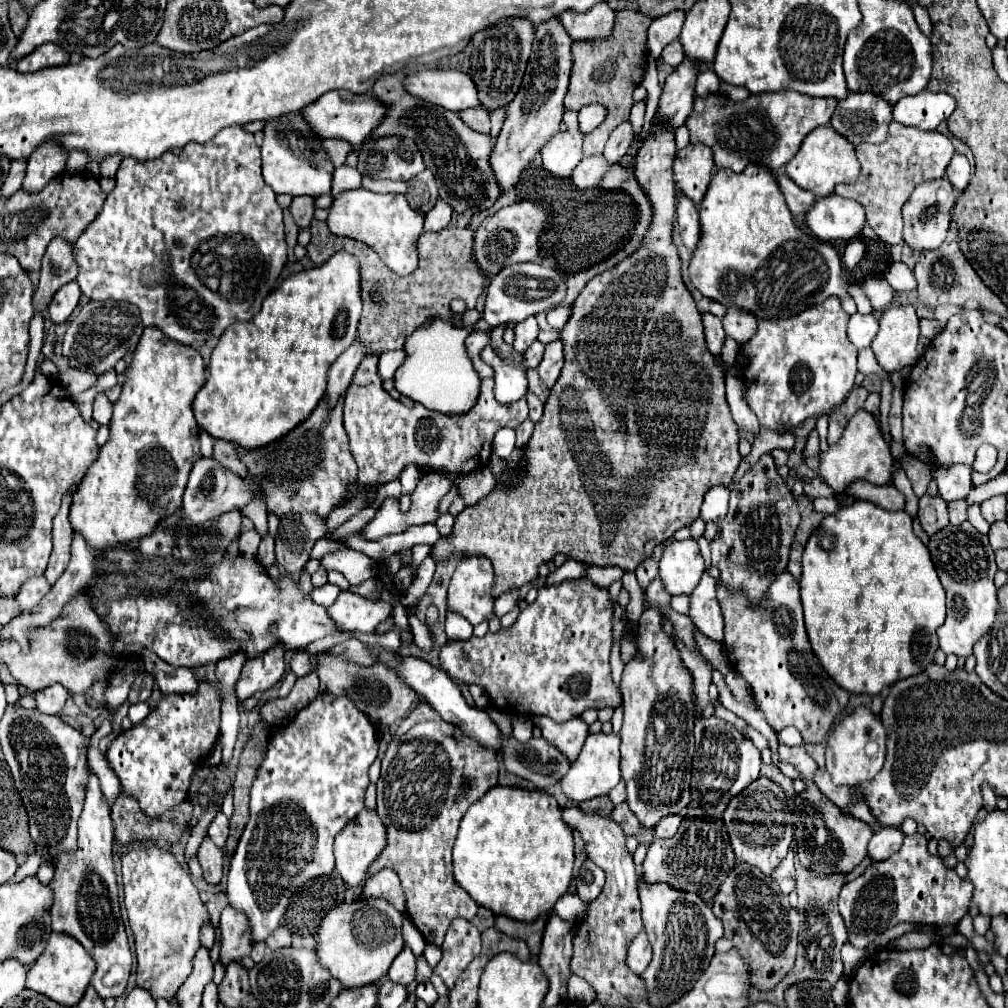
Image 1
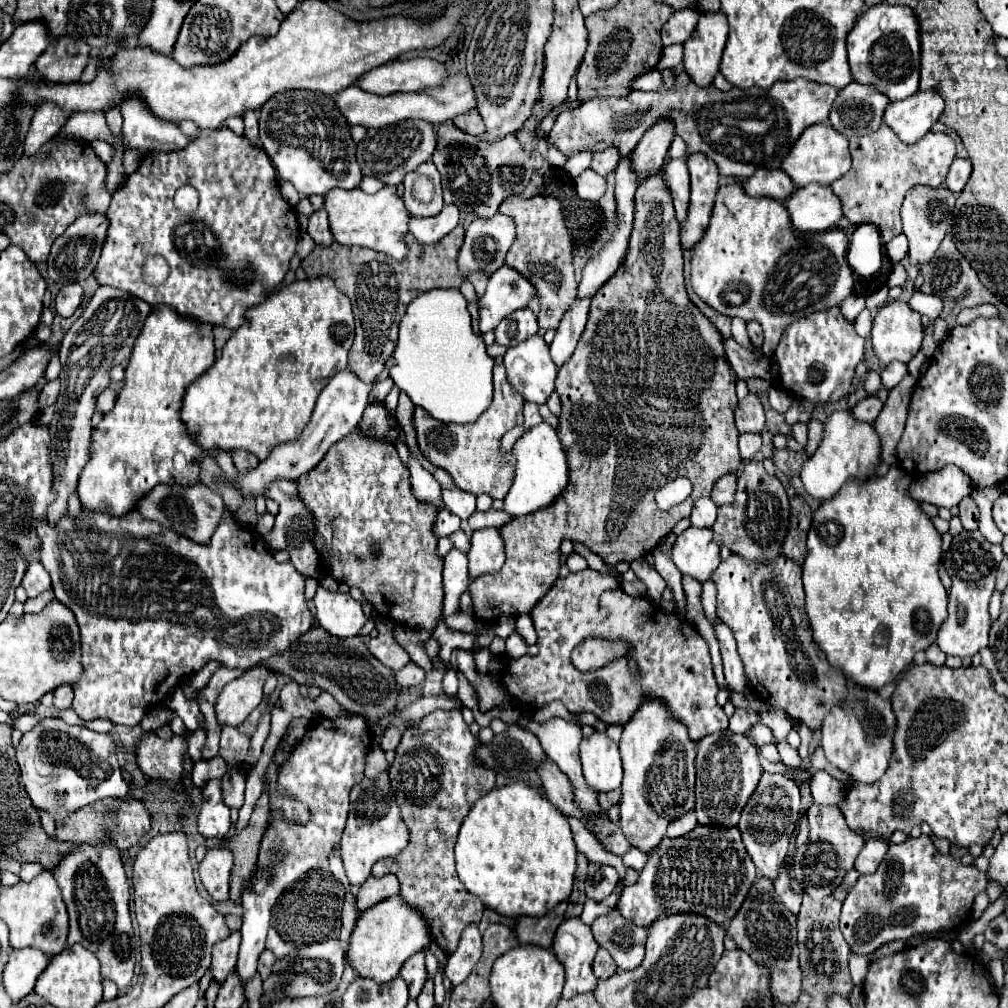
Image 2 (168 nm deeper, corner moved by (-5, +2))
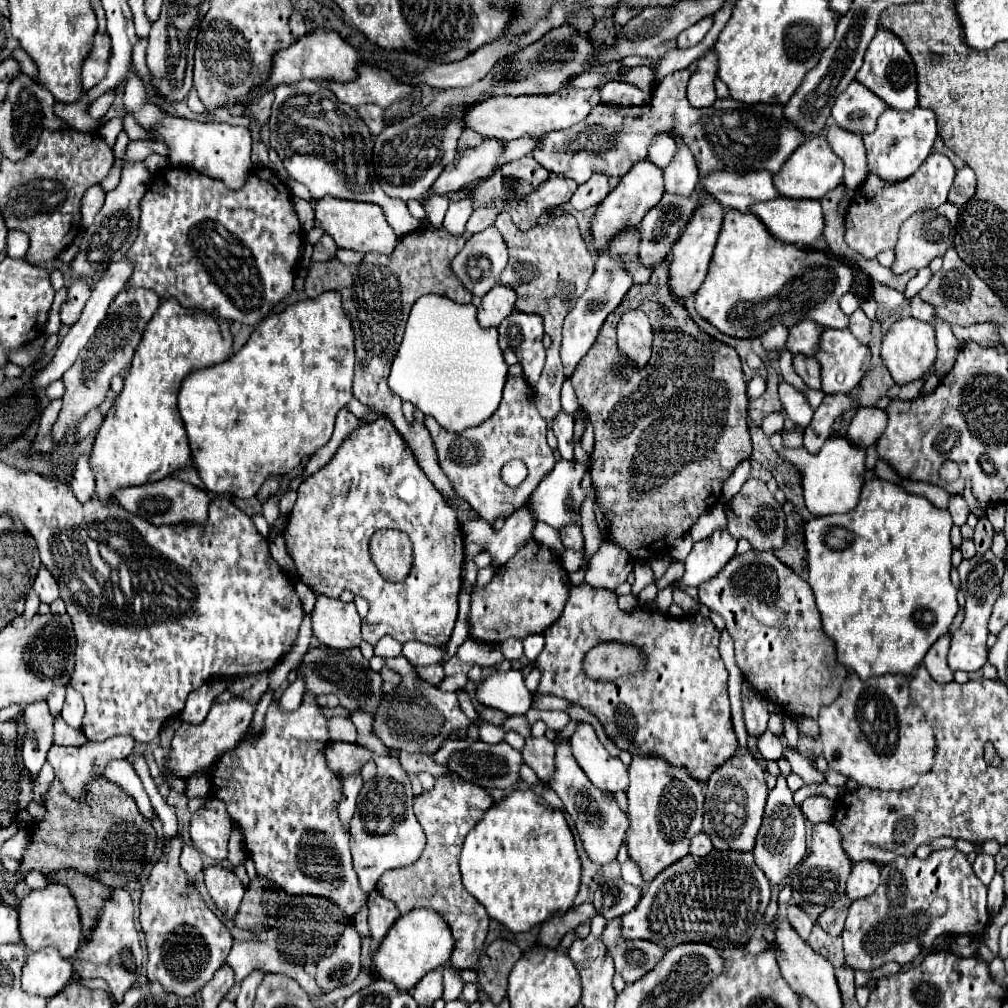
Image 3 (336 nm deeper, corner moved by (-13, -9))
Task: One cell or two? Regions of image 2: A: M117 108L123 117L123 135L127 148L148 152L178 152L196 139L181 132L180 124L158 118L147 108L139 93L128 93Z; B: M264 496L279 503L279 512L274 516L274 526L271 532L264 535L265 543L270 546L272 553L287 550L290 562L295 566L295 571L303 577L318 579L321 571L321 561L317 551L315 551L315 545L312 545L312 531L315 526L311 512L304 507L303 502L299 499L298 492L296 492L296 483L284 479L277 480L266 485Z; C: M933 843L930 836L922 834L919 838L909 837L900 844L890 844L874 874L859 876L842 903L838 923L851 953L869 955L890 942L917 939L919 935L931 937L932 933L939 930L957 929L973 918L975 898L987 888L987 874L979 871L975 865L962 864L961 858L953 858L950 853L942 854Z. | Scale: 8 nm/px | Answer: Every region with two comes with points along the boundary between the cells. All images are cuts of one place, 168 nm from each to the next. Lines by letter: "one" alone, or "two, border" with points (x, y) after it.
A: one
B: one
C: one

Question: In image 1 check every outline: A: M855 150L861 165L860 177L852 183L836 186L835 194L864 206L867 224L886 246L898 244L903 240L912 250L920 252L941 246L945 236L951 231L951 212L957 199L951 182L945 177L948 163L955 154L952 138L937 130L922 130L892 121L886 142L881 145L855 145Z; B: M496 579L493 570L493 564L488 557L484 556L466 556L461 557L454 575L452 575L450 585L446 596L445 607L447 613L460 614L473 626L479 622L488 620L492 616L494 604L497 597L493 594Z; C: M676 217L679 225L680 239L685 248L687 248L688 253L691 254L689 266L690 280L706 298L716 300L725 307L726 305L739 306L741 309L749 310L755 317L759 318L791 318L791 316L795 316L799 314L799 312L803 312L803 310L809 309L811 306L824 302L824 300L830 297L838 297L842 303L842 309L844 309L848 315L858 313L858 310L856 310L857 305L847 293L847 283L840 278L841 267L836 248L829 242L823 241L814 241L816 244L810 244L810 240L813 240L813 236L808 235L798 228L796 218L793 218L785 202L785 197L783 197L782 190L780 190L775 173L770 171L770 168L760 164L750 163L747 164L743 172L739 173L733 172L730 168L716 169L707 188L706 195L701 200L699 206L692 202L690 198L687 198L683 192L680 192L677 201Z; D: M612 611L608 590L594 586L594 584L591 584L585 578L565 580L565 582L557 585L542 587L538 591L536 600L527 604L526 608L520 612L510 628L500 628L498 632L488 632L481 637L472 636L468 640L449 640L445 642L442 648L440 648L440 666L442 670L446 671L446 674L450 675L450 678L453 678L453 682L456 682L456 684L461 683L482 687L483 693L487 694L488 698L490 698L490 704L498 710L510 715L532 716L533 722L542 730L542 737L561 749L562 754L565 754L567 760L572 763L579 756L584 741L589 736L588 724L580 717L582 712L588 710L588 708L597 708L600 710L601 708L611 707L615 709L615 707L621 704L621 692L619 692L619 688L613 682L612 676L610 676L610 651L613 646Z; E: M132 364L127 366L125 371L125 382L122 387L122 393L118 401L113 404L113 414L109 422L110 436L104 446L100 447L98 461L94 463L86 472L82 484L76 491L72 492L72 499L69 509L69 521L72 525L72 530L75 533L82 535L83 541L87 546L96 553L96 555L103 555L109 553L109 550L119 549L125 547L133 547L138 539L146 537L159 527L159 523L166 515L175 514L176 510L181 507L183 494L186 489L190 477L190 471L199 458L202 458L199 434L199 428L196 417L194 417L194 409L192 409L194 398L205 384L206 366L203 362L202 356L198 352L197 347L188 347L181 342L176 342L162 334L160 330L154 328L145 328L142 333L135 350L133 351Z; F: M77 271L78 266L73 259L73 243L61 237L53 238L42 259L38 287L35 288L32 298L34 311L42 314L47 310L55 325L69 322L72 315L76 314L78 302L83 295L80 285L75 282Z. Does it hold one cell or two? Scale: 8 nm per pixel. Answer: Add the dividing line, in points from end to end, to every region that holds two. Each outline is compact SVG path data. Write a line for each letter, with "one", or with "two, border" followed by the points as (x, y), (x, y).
A: two, border (944, 177), (928, 179), (920, 183), (909, 195), (901, 212), (903, 239)
B: one
C: two, border (698, 206), (701, 238), (692, 255)
D: two, border (532, 716), (534, 714), (543, 714), (556, 722), (565, 721), (576, 716), (579, 717)
E: one
F: two, border (74, 281), (67, 282), (56, 291), (51, 297), (47, 309)

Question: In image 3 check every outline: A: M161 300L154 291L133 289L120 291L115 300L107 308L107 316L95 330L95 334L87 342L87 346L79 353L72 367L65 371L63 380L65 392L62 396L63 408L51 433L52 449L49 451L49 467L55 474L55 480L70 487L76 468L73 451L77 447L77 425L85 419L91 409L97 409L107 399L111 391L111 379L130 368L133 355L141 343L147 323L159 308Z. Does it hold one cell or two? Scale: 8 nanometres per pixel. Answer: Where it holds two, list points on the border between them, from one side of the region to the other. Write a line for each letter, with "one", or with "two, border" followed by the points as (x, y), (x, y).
A: one

